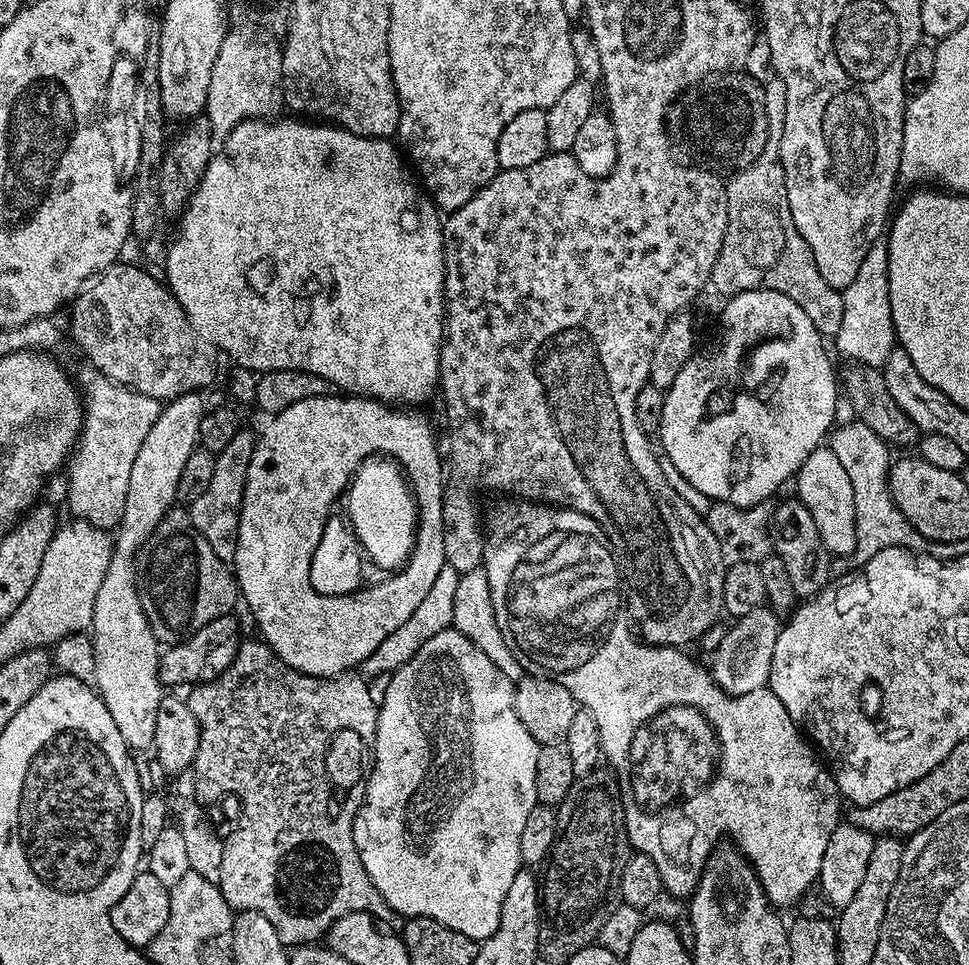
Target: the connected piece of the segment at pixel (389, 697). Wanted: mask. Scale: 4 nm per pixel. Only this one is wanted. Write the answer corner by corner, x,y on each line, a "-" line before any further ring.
455,626
448,627
426,641
424,645
400,668
391,673
388,689
384,692
376,713
376,744
374,740
374,759
366,777
364,801
356,812
356,821
352,824
350,835
356,849
360,852
362,864
366,872
378,886
378,894
386,898
386,902
395,912
405,918
413,916
430,916
466,934
471,940
483,942
488,940
498,928
502,914
502,902
506,902
506,893
514,878
522,870
520,851
522,850
522,830
526,827
526,818
530,818
530,810
537,805
534,790
534,770
538,766
540,745
522,726
518,714
514,710
514,682
482,654
482,650
468,635
460,632

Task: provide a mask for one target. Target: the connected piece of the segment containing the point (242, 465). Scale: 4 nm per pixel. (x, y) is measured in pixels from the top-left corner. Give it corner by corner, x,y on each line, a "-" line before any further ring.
232,438
225,444
228,445
216,454
214,478
211,479
210,486
191,501
190,515
192,525
208,539
217,554
228,562
236,555
236,531
240,521
242,498
246,490
246,474
250,466
252,448
244,438

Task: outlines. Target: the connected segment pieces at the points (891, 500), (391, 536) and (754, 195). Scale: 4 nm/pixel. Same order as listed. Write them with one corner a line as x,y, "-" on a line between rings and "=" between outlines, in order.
859,422
844,424
835,429
830,436
830,446
842,466
846,466
846,475
850,478
850,486
854,486
854,510
856,511
856,545
850,557
853,565
864,564
878,550
898,548
901,546
916,546
922,540
916,525
904,516
903,510
896,503
896,497
890,487
889,445
870,430
870,426
=
370,464
360,474
352,492
352,512
368,550
380,564
410,566
414,562
424,528
424,508
418,486
404,478
394,464
=
777,78
765,83
764,97
769,109
776,110
768,118
766,150
762,150
750,167
739,169
733,175
736,177
727,181
728,225
710,284
724,298
755,288
786,294
786,298
794,298
794,302
806,310
806,318
814,322
821,336
834,338
842,326
844,297
841,289
832,288
830,282
822,278
814,254
794,222
784,185
784,171
780,165
780,143
784,129
784,113
780,109
786,102
784,81

